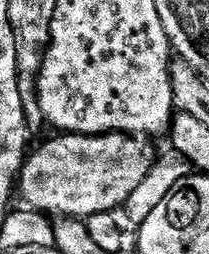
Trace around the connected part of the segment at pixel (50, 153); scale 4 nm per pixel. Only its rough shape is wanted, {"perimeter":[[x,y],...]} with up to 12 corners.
{"perimeter":[[59,133],[23,160],[30,210],[115,213],[145,181],[142,138]]}

